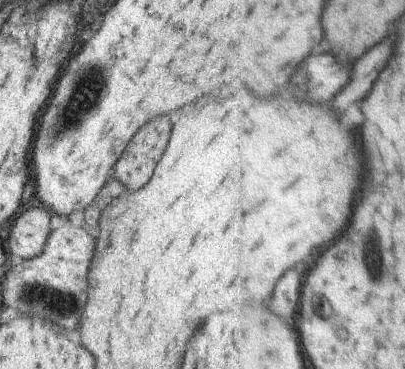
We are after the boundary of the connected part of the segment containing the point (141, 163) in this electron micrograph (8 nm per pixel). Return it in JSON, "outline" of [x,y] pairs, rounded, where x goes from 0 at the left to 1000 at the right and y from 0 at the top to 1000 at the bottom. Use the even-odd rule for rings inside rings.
{"outline":[[[388,317],[333,360],[333,377],[323,377],[279,453],[279,480],[309,507],[309,518],[338,518],[368,485],[407,404],[417,350],[417,322]]]}

